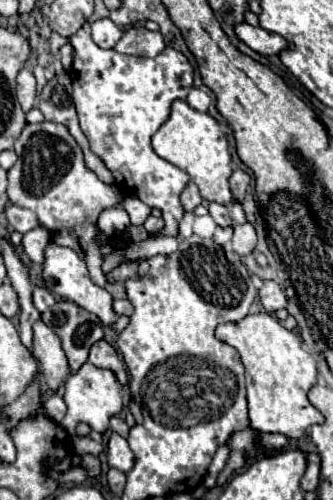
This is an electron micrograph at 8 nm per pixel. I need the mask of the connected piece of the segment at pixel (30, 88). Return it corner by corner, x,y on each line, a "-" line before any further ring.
22,69
16,77
18,81
18,101
22,105
24,111
32,109
34,107
34,101
36,101
36,79
34,79
34,73
30,69

